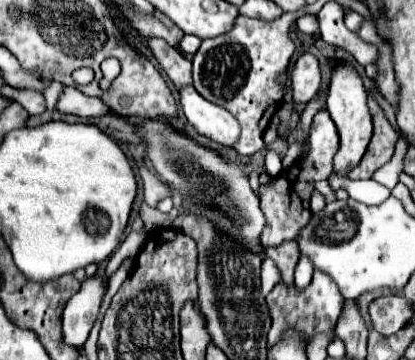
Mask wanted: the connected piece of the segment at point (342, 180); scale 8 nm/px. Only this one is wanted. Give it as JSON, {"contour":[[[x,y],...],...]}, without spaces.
{"contour":[[[330,175],[328,179],[330,187],[332,189],[340,189],[344,187],[350,195],[350,199],[354,201],[360,201],[364,205],[380,205],[382,201],[386,201],[390,197],[390,189],[386,189],[384,185],[372,181],[372,179],[366,179],[366,181],[352,181],[348,177],[336,177],[336,175]]]}

